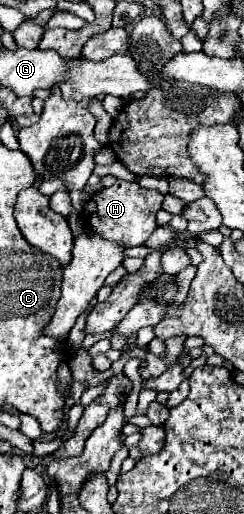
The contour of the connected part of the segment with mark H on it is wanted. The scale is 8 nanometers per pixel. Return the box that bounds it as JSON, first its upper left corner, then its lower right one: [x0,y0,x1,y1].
[86,181,162,247]

